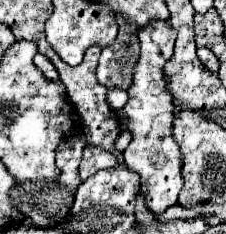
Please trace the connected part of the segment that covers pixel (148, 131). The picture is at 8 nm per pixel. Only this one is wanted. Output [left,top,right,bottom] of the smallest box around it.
[123,19,183,215]

